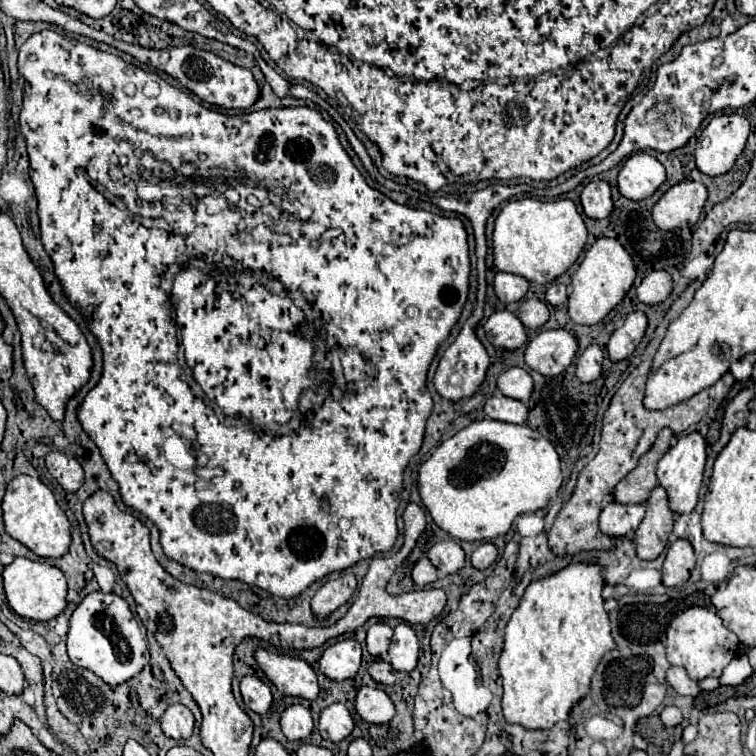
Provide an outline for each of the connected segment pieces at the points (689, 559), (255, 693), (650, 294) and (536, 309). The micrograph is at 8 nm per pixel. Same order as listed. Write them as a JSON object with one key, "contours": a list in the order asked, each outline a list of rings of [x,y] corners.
{"contours":[[[[688,540],[672,542],[666,552],[666,560],[662,564],[662,584],[668,588],[682,586],[690,578],[694,564],[696,564],[694,550]]],[[[244,676],[240,682],[240,692],[242,692],[244,704],[250,710],[254,710],[256,714],[268,712],[268,708],[272,704],[272,692],[266,682],[262,682],[256,676]]],[[[666,270],[650,272],[636,288],[638,300],[644,304],[660,304],[672,292],[672,276]]],[[[536,298],[524,300],[522,306],[520,306],[520,310],[518,310],[518,318],[522,320],[522,324],[526,328],[532,328],[532,330],[540,328],[548,320],[548,316],[550,316],[550,312],[548,312],[546,302],[536,300]]]]}

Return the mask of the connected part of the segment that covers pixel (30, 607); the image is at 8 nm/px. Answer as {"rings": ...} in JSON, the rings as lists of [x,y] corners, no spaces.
{"rings":[[[18,556],[10,566],[4,568],[2,580],[4,580],[4,594],[8,598],[8,604],[22,618],[52,620],[66,608],[66,578],[56,566]]]}

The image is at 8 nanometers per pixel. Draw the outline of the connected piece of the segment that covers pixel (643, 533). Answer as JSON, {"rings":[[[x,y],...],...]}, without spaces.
{"rings":[[[656,486],[646,502],[646,516],[640,522],[634,542],[636,554],[642,560],[654,560],[662,554],[672,532],[674,514],[668,508],[668,494],[662,486]]]}

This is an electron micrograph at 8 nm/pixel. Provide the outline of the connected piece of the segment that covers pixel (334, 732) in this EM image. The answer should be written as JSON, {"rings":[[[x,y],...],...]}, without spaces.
{"rings":[[[330,704],[320,712],[318,730],[324,740],[340,742],[352,732],[352,728],[354,728],[354,722],[344,704]]]}

